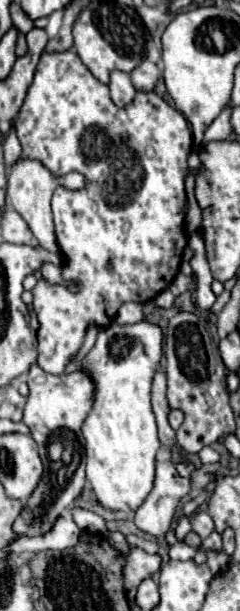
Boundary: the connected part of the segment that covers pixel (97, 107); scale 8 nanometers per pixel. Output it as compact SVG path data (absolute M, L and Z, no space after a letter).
M64 51L42 53L16 121L16 135L22 145L22 159L40 161L54 177L80 171L88 179L86 189L80 191L68 191L58 185L52 197L54 231L60 251L68 261L62 267L64 279L80 281L80 291L72 293L66 285L52 287L44 279L32 289L32 305L40 321L38 365L52 375L62 375L70 357L82 347L90 325L104 327L112 323L124 301L150 301L176 277L182 251L188 245L184 179L188 177L192 131L186 117L156 95L156 91L138 91L128 107L116 107L108 95L108 87L86 69L74 51Z

